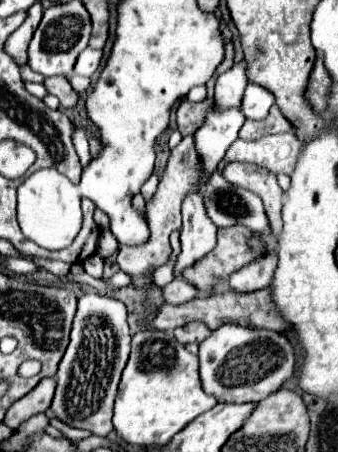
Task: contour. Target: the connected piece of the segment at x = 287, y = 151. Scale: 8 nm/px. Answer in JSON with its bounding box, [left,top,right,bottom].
[219,132,301,176]

